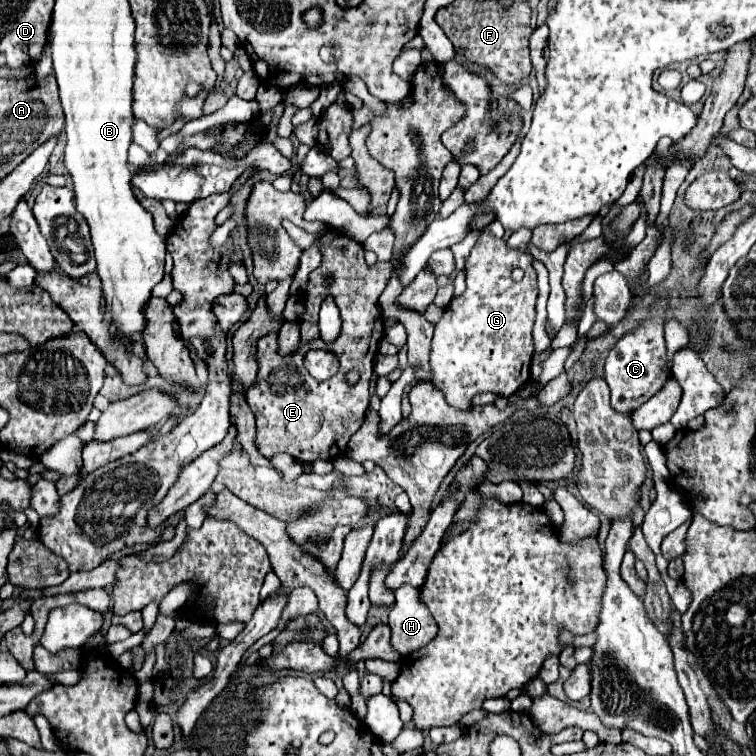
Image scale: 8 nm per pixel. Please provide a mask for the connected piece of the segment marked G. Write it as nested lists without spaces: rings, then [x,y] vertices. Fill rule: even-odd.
[[[485,230],[475,242],[469,258],[465,260],[467,290],[451,302],[443,320],[435,326],[433,346],[431,346],[431,368],[433,384],[445,394],[453,408],[471,408],[471,398],[479,392],[493,392],[497,396],[511,396],[521,386],[529,382],[531,358],[533,358],[533,322],[535,322],[535,302],[539,296],[537,274],[533,270],[533,258],[517,248],[501,244],[489,230]],[[521,268],[525,272],[521,282],[511,280],[511,270]]]

